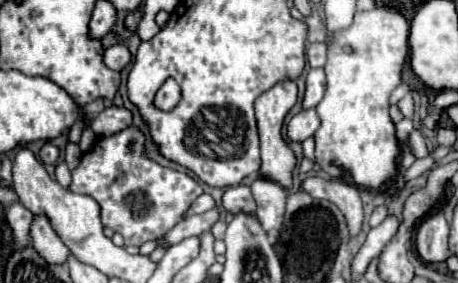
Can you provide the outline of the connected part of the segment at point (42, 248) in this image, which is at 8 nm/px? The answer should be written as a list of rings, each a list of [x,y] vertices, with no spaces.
[[[33,216],[31,222],[31,242],[35,250],[49,262],[49,264],[65,264],[69,256],[69,248],[61,242],[61,238],[51,228],[47,216]]]

